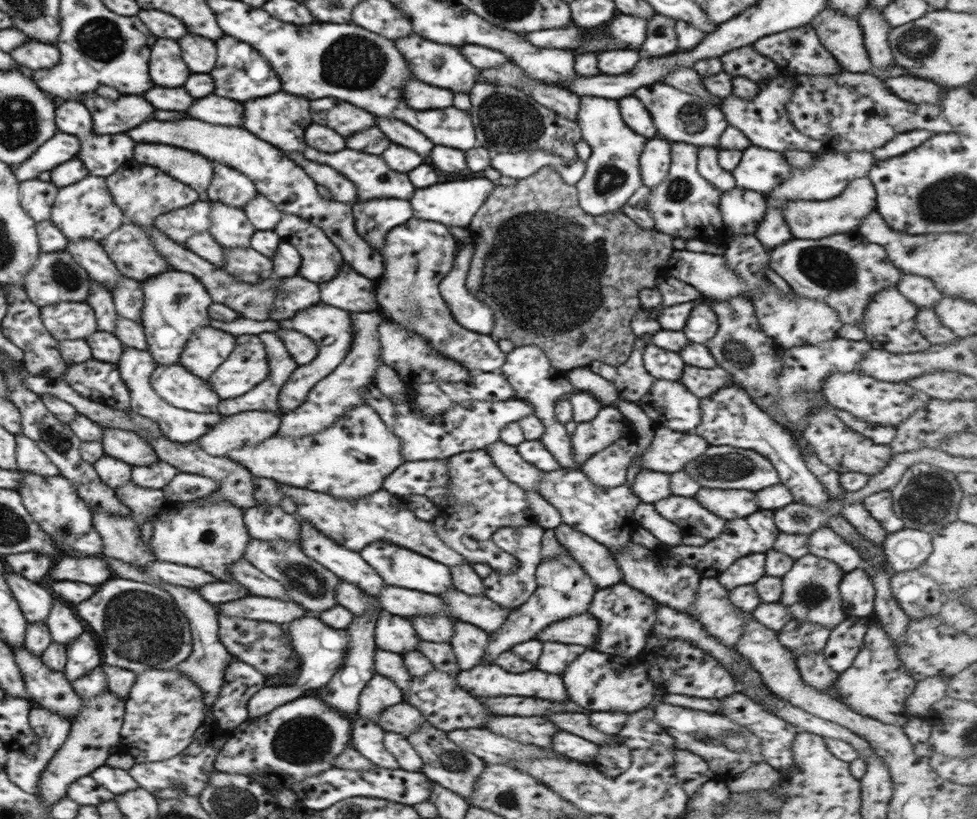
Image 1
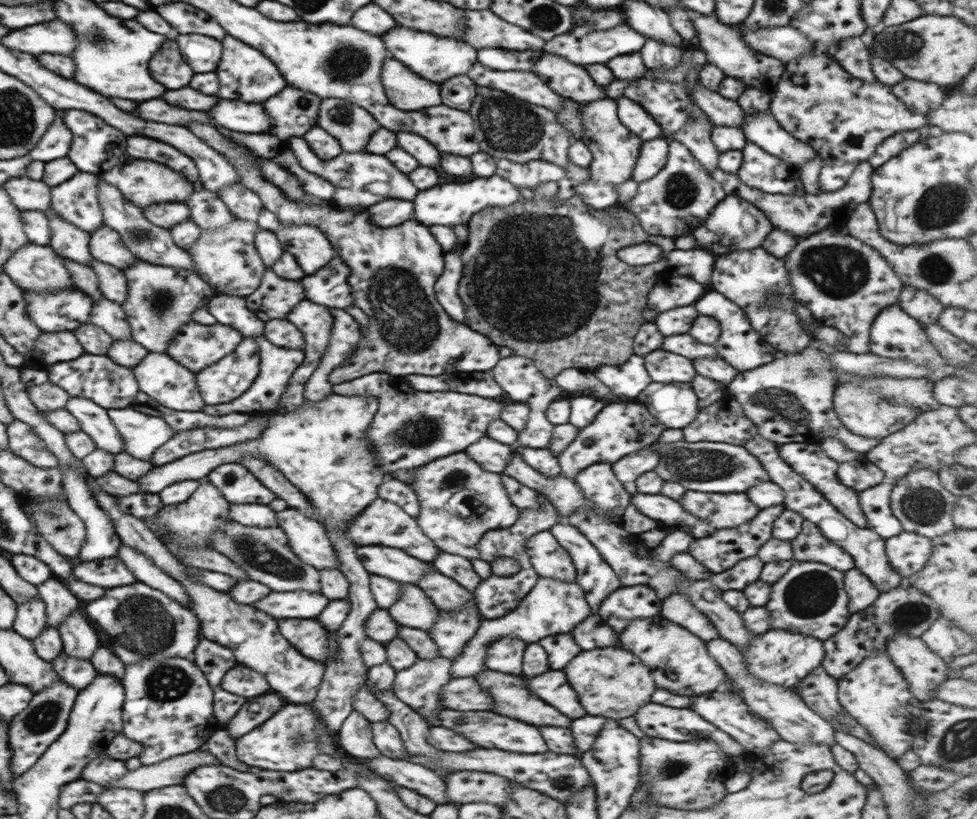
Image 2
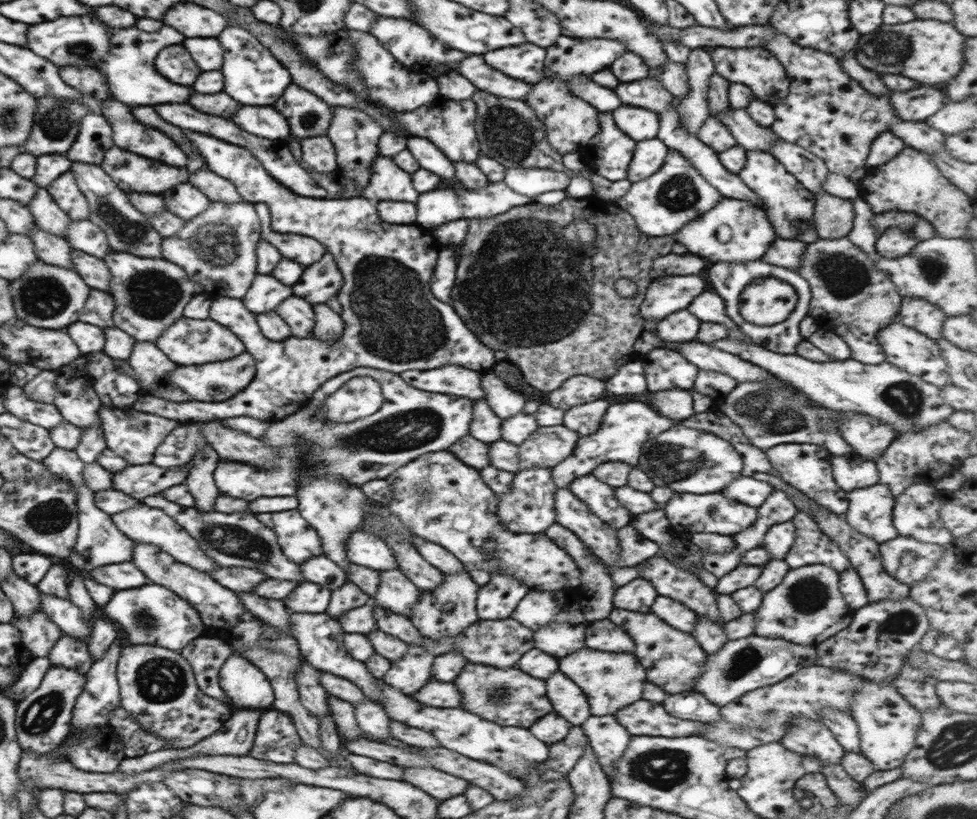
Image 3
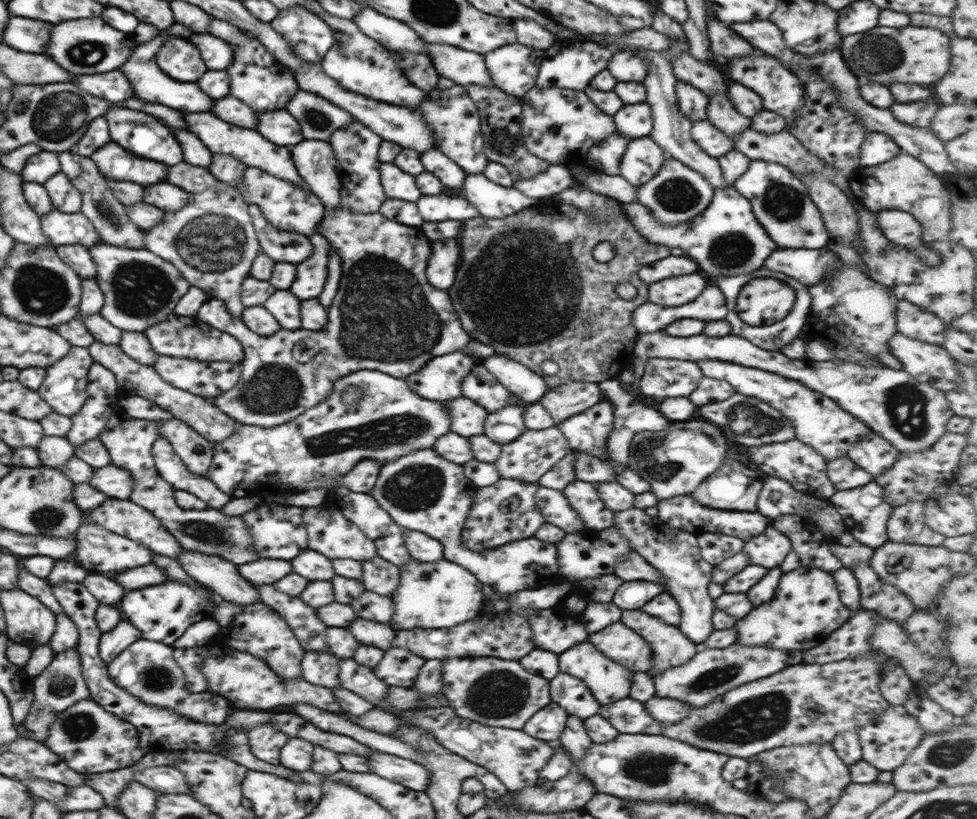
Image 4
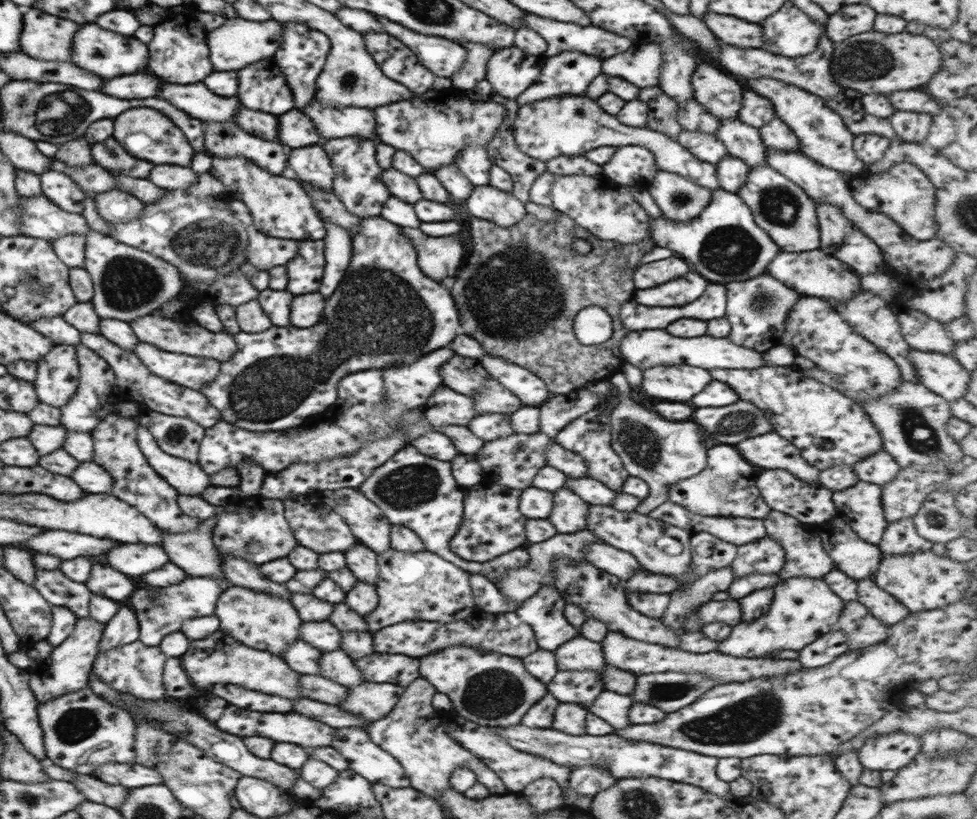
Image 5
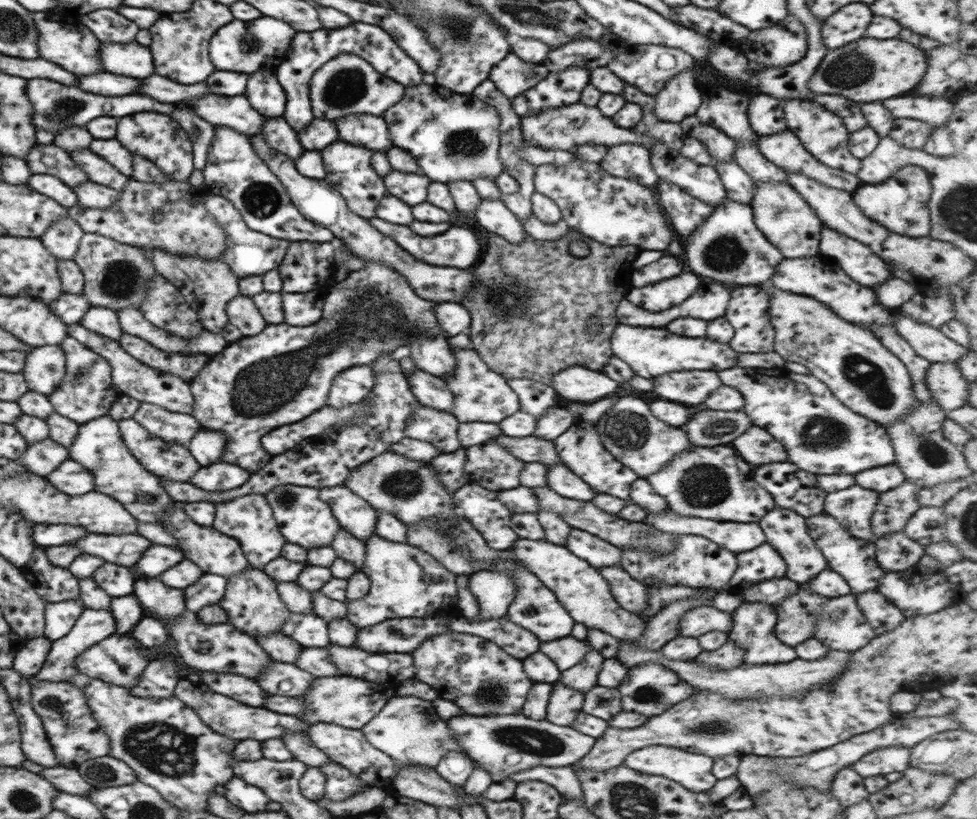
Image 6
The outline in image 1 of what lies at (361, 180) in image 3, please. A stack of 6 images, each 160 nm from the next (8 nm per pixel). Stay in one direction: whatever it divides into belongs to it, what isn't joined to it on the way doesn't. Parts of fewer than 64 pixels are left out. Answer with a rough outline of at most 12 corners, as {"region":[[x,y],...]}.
{"region":[[338,98],[310,102],[312,122],[350,136],[374,116]]}

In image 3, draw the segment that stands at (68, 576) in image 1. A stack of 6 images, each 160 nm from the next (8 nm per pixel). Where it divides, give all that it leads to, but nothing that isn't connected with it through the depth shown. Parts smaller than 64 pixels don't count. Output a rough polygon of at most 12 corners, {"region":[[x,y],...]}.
{"region":[[132,561],[90,570],[115,592],[150,583]]}

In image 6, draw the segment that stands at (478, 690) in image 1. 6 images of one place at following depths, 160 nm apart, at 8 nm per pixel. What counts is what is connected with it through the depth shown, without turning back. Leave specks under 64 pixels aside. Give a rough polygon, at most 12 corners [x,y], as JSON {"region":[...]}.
{"region":[[590,645],[588,654],[558,682],[585,694],[597,685],[605,658]]}

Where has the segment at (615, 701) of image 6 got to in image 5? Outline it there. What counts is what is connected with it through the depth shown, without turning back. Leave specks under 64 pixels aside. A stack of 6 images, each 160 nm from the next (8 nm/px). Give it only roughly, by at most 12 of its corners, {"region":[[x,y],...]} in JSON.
{"region":[[604,688],[588,712],[615,729],[628,721],[633,703],[630,695]]}

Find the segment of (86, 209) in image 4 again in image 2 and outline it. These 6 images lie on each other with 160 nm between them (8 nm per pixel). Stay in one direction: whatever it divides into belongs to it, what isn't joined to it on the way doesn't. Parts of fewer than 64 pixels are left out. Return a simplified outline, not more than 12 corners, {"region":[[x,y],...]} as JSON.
{"region":[[104,179],[104,224],[136,258],[195,272],[169,230]]}

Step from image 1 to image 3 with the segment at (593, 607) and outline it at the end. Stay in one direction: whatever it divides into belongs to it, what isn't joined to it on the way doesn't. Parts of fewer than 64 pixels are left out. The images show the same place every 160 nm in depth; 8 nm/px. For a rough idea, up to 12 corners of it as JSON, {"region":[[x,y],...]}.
{"region":[[638,577],[618,587],[616,611],[652,613],[658,592]]}

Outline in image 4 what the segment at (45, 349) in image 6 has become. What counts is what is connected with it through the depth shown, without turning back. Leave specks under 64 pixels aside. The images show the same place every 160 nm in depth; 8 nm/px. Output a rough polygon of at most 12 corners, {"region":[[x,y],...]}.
{"region":[[71,346],[46,369],[38,394],[71,417],[86,400],[92,363]]}

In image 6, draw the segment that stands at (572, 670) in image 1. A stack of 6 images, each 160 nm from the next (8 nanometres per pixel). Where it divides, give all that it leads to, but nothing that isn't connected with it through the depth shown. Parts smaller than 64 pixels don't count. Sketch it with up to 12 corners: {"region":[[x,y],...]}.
{"region":[[570,636],[541,642],[561,671],[578,664],[590,644]]}

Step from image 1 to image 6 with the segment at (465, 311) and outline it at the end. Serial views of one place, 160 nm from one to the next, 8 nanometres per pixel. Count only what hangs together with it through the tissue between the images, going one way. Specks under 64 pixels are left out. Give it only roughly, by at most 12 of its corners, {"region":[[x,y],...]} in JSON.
{"region":[[376,216],[378,233],[426,264],[470,270],[482,252],[468,228],[424,237]]}

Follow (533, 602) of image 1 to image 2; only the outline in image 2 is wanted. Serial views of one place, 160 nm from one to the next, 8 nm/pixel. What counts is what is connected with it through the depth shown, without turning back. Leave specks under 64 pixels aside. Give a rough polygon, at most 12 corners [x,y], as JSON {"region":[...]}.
{"region":[[539,577],[513,612],[482,620],[452,660],[452,679],[486,670],[494,640],[526,644],[591,616],[576,582]]}

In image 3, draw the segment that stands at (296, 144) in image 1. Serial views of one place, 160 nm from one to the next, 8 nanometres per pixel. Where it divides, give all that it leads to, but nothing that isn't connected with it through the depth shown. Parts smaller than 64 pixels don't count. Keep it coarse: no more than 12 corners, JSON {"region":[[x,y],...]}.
{"region":[[292,83],[274,106],[293,139],[324,136],[332,108]]}

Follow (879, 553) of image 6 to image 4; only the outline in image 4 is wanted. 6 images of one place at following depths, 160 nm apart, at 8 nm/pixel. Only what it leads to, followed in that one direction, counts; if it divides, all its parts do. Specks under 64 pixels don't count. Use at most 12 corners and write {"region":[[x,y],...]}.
{"region":[[924,505],[893,507],[887,522],[890,542],[935,547],[943,534],[924,524]]}

